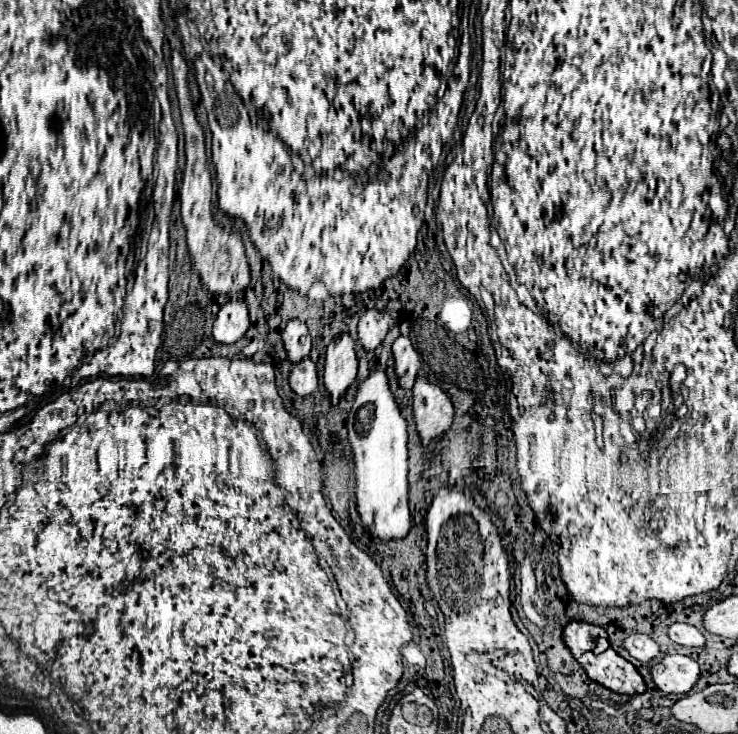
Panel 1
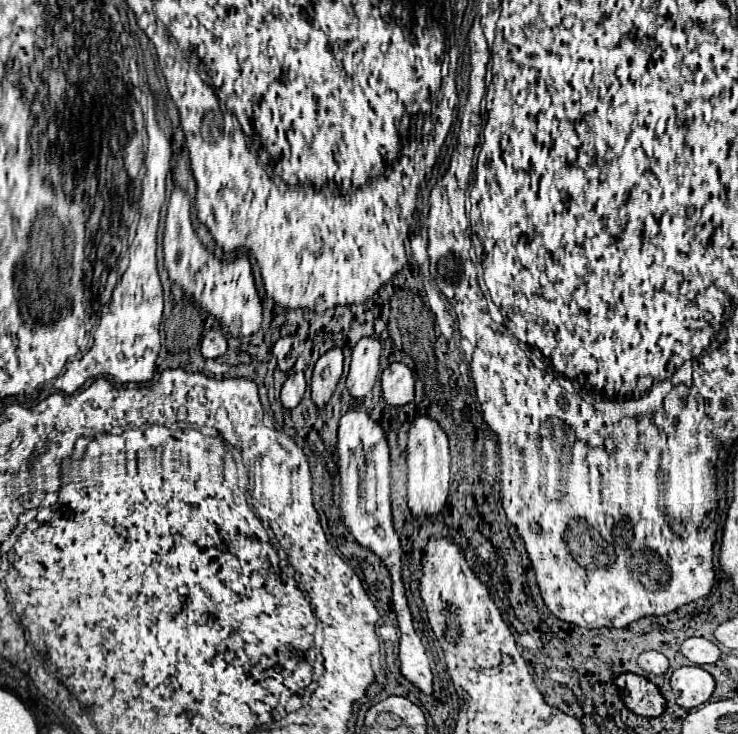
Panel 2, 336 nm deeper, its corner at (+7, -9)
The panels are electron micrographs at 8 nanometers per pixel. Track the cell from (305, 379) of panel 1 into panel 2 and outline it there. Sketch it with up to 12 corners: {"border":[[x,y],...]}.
{"border":[[291,372],[281,388],[285,408],[295,408],[305,394],[303,372]]}

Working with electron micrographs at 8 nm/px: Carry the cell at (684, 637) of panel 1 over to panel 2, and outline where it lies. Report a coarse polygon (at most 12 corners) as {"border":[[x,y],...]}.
{"border":[[687,638],[681,652],[693,664],[715,664],[717,644],[705,638]]}

